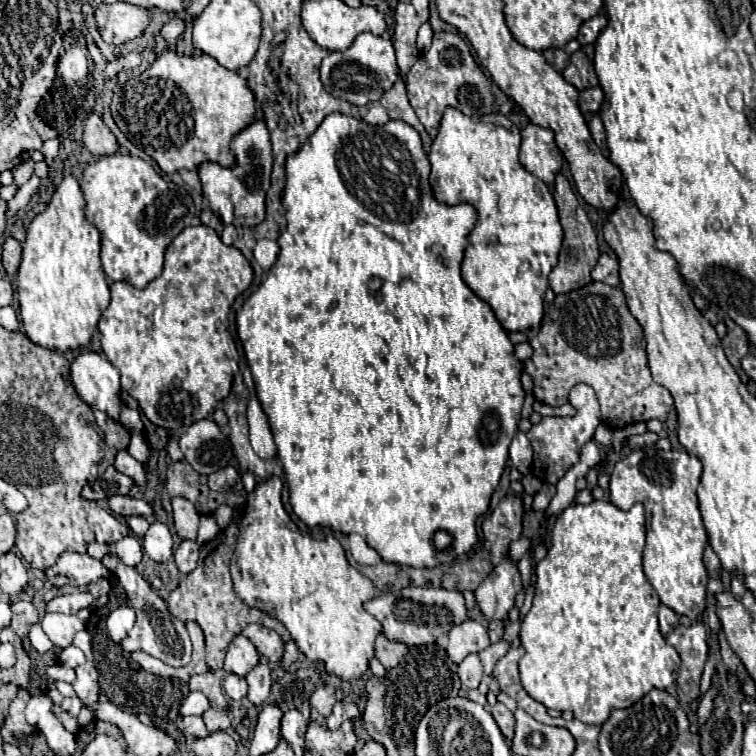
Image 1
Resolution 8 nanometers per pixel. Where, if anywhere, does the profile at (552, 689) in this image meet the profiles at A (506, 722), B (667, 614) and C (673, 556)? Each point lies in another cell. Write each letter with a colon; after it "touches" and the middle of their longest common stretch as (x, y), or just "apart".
A: apart
B: touches (658, 621)
C: touches (644, 544)

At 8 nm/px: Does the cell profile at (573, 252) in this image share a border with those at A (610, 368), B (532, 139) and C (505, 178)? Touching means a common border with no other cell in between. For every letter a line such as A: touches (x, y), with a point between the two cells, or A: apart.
A: touches (574, 289)
B: touches (554, 179)
C: touches (562, 235)

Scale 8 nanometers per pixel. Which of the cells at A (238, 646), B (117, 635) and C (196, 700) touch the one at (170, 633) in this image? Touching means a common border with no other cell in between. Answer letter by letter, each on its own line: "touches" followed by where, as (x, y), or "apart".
A: apart
B: touches (132, 624)
C: apart

